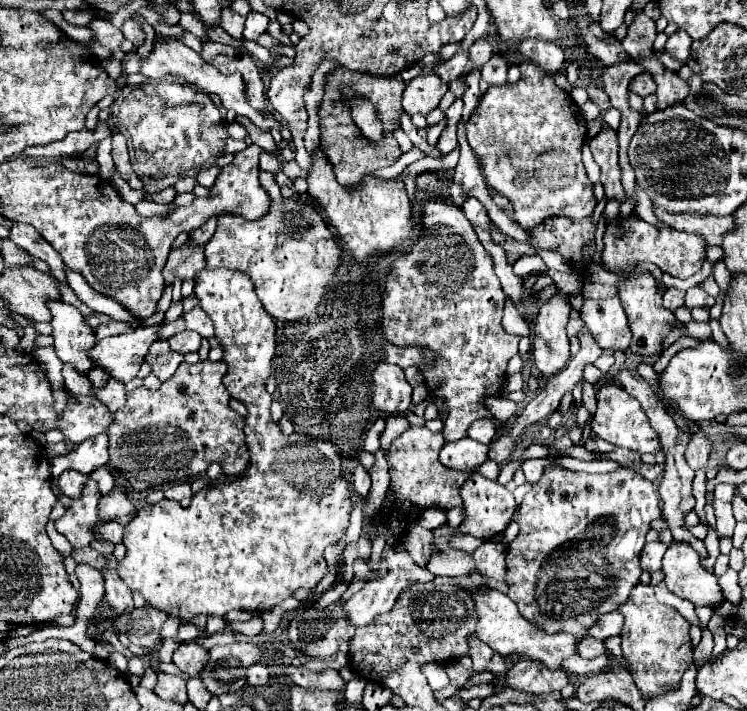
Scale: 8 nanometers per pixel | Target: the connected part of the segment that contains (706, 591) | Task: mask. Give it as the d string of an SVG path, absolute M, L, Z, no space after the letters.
M672 541L664 555L662 571L666 585L678 597L692 601L694 605L722 603L722 591L716 583L716 575L700 567L698 553L684 541Z

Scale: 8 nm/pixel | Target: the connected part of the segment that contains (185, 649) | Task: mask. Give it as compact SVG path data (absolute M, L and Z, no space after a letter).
M184 643L174 649L172 663L176 663L176 667L180 671L188 673L190 677L196 677L204 669L204 665L208 663L208 651L202 645Z

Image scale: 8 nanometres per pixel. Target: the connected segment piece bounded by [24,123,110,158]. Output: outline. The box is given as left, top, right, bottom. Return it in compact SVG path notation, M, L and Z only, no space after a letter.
M98 123L96 131L79 131L68 133L68 135L48 145L30 146L24 149L24 153L34 158L41 157L81 157L84 151L94 145L100 139L106 139L110 135L110 127L104 123Z

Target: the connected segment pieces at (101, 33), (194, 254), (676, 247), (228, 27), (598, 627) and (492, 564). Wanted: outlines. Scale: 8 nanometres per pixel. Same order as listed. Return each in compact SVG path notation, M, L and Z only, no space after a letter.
M94 19L88 23L88 27L94 31L96 35L96 43L102 43L104 47L110 47L112 51L118 51L122 41L124 41L124 35L120 29L116 29L112 23L108 21L102 21L102 19Z
M182 245L180 249L174 249L168 257L168 263L164 267L166 285L170 285L174 277L194 279L194 275L204 267L206 257L202 255L202 245Z
M618 215L616 219L608 221L606 233L604 233L604 265L606 269L622 269L626 263L640 263L640 261L653 262L664 261L668 263L668 269L664 267L666 273L678 277L678 279L688 279L696 271L702 269L702 263L706 261L706 239L700 233L680 233L668 225L648 225L636 215L622 217Z
M224 7L224 15L222 15L222 23L220 27L234 39L242 39L242 31L244 31L244 21L246 17L238 15L236 11L232 11L230 7Z
M612 611L612 613L606 613L598 619L598 623L594 627L590 627L588 635L586 637L596 637L596 639L608 639L608 637L614 637L620 633L622 629L622 623L624 623L624 617L622 613L618 611Z
M483 542L474 553L474 563L476 569L490 579L504 581L506 577L506 559L507 547L501 543Z

